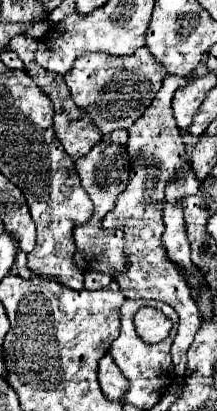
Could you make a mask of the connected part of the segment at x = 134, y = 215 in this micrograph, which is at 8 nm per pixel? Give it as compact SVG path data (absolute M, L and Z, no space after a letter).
M167 75L163 81L163 87L159 95L155 95L155 103L147 107L147 111L129 127L129 141L125 145L131 167L131 179L123 193L119 193L115 207L105 215L103 227L117 227L125 233L125 257L127 257L127 271L115 273L115 281L119 283L121 293L127 299L157 299L167 305L171 305L179 315L179 331L171 347L173 367L175 375L185 375L185 363L187 363L187 349L193 343L193 337L197 329L201 327L201 315L197 303L189 295L187 281L175 267L175 263L169 261L167 253L163 251L161 235L165 231L163 227L163 199L165 199L165 185L177 179L179 171L189 171L189 161L185 155L185 145L181 139L181 131L175 123L171 99L177 87L183 87L191 81L191 77L177 77Z

